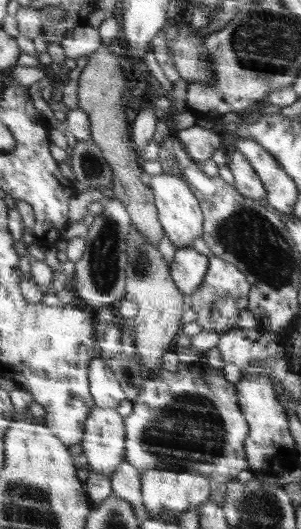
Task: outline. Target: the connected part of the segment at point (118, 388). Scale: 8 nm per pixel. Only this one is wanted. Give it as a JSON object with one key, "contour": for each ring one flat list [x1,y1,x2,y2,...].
{"contour":[[101,355,93,360,90,380,93,397,98,407,118,408,127,399,118,375]]}

